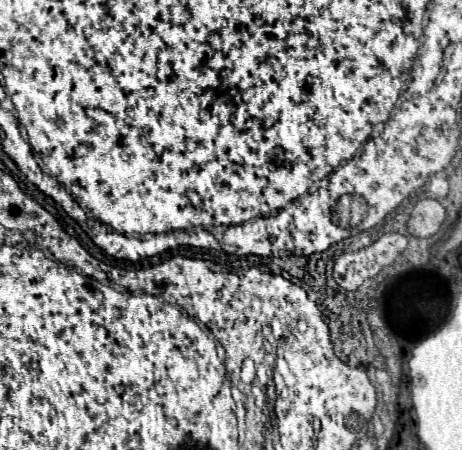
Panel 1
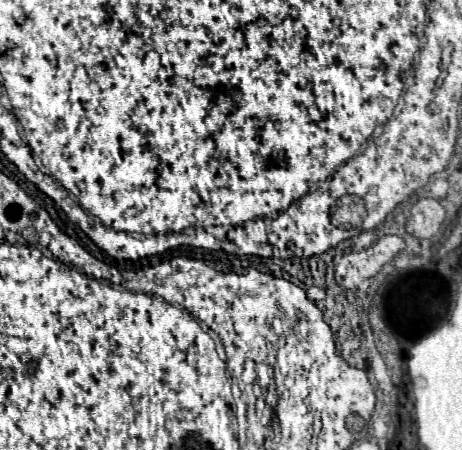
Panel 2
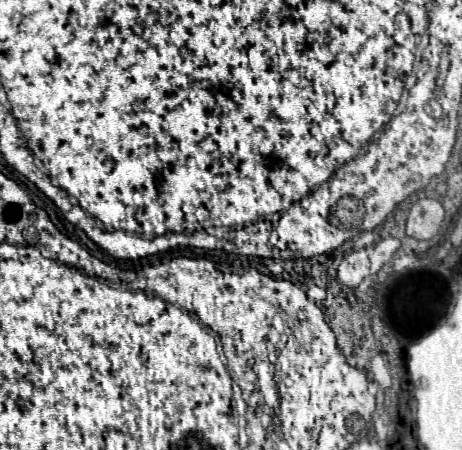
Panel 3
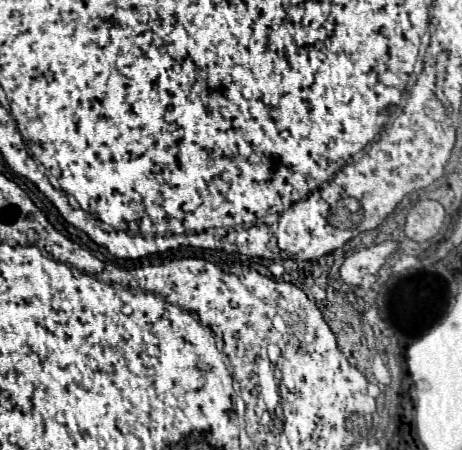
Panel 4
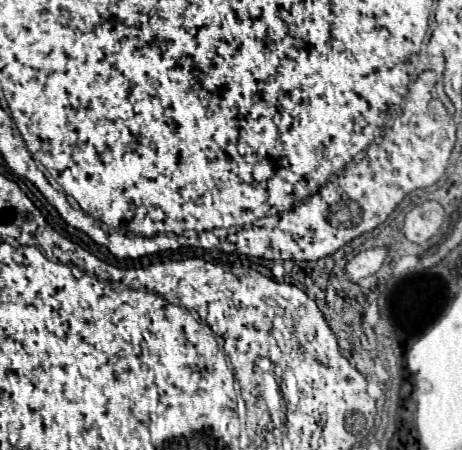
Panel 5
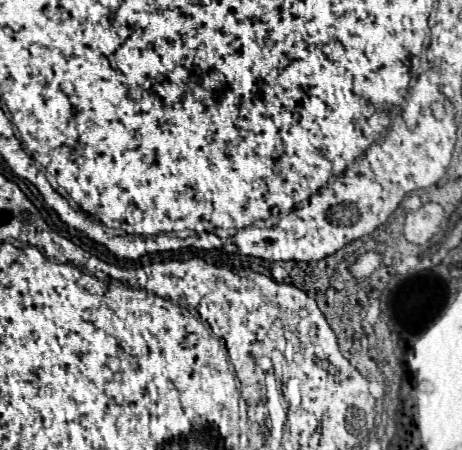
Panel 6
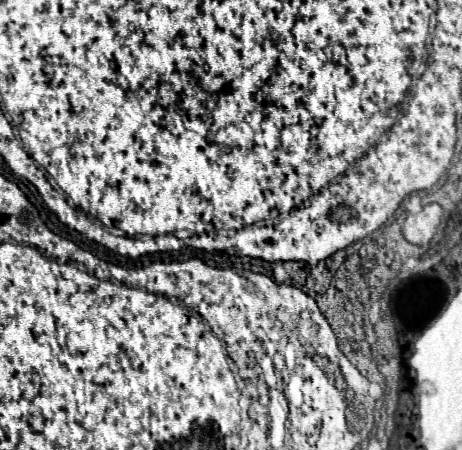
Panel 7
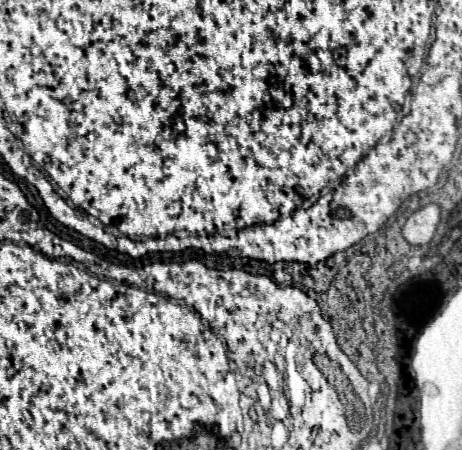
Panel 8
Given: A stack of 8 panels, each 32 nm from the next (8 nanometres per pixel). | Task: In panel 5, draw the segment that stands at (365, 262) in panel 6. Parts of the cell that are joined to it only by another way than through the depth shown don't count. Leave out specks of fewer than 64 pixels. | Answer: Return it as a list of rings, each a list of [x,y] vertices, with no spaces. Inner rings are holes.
[[[380,246],[380,248],[370,248],[370,250],[362,250],[358,252],[354,258],[350,258],[344,266],[344,276],[358,284],[362,278],[378,272],[378,268],[384,264],[388,254],[388,246]]]

